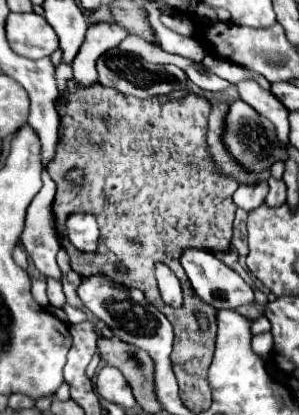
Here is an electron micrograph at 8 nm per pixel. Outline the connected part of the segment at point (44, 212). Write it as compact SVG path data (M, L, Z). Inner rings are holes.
M44 171L42 173L44 187L40 193L34 197L34 201L28 207L26 215L26 227L20 237L26 253L30 255L32 263L38 267L38 271L44 277L50 279L62 279L62 269L56 263L56 253L58 253L58 239L54 235L54 223L50 215L50 205L54 201L54 181L50 175Z

